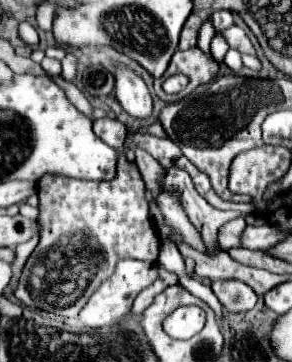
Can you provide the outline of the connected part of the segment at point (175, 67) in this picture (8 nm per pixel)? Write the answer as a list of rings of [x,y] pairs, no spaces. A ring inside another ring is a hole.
[[[197,46],[191,48],[191,50],[185,50],[185,52],[177,50],[177,52],[173,54],[173,58],[171,58],[171,62],[169,62],[169,68],[165,70],[165,74],[155,80],[155,94],[157,94],[161,100],[165,100],[165,102],[177,102],[177,100],[185,98],[187,94],[191,94],[197,86],[211,82],[211,80],[217,76],[217,72],[219,72],[219,64],[217,64],[209,54],[201,52]],[[175,72],[187,74],[187,76],[191,78],[191,82],[189,82],[189,86],[187,86],[185,90],[181,90],[179,94],[167,94],[167,92],[161,88],[161,84],[163,84],[165,78],[169,78],[169,76],[175,74]]]

